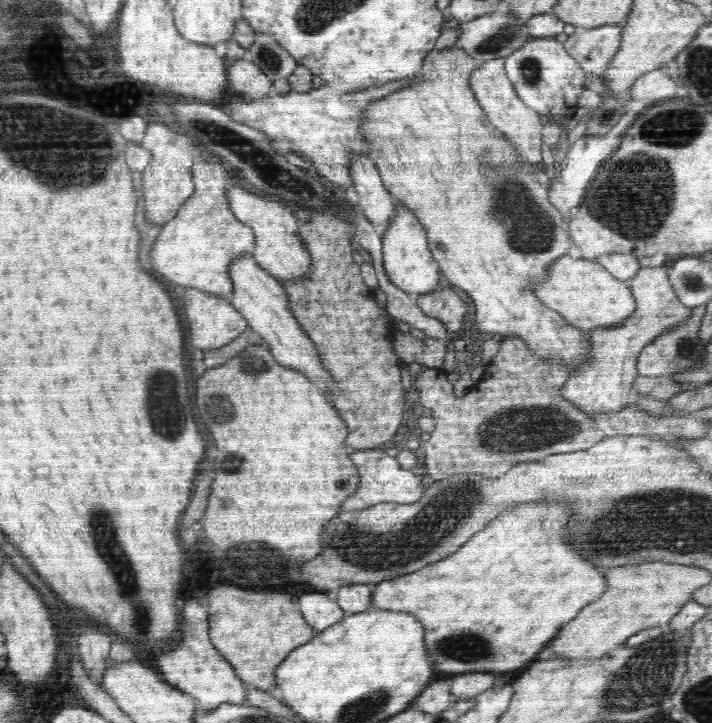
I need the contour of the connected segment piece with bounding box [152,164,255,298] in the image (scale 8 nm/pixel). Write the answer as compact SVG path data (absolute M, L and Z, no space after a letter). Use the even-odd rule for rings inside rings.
M196 164L191 169L194 174L194 194L180 208L179 213L164 224L160 229L158 238L152 246L152 264L158 274L162 274L166 280L182 285L186 288L198 289L200 292L210 293L212 296L230 298L234 292L235 282L231 278L230 266L240 260L246 254L252 254L255 248L255 231L246 226L235 217L231 210L231 200L228 199L226 190L230 188L230 178L226 178L224 168L212 168L212 164Z

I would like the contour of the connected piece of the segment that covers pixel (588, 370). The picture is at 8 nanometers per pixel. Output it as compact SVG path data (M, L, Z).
M669 262L656 267L642 267L634 278L627 281L636 301L634 314L622 324L586 331L592 339L594 358L582 370L568 376L560 392L564 400L576 405L576 408L591 420L596 420L598 416L622 412L631 404L630 389L639 375L638 360L643 348L651 344L656 337L670 332L672 328L678 328L680 324L684 324L686 317L694 314L694 310L684 306L674 294L668 272Z

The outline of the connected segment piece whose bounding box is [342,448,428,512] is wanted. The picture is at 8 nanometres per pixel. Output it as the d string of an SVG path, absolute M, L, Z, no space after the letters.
M383 448L359 450L350 457L360 475L359 488L356 490L356 496L350 496L343 502L342 510L362 512L372 505L380 505L383 502L410 504L420 500L426 492L428 479L414 475L410 469L400 466L399 461L385 453Z

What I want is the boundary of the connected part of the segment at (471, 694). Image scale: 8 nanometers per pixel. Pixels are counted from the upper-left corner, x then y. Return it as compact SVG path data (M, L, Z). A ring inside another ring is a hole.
M488 672L457 673L450 680L450 697L452 702L466 701L479 697L494 686L494 674Z

